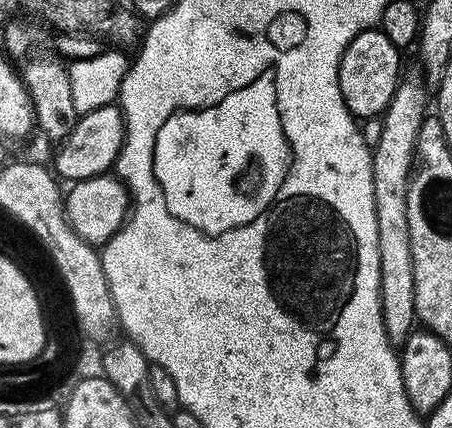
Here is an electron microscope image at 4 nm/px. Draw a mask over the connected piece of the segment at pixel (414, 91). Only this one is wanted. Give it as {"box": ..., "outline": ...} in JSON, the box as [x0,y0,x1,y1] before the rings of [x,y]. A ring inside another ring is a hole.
{"box":[372,81,428,345],"outline":[[[405,81],[397,84],[388,102],[390,107],[388,103],[381,120],[382,132],[378,135],[378,144],[375,142],[372,147],[376,235],[380,245],[380,309],[384,317],[384,329],[391,344],[402,345],[415,330],[418,317],[416,279],[412,273],[412,241],[408,237],[406,182],[410,179],[410,160],[414,156],[416,133],[428,108],[421,89],[416,84]]]}

